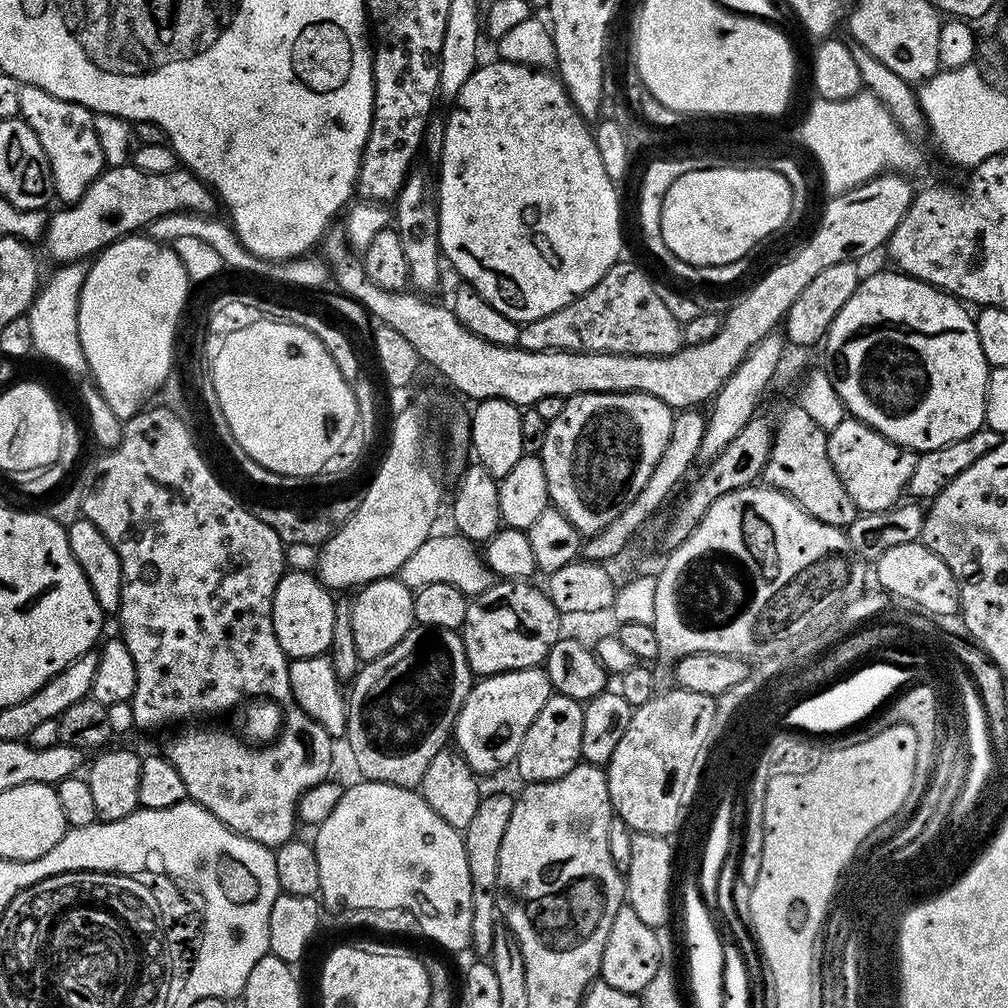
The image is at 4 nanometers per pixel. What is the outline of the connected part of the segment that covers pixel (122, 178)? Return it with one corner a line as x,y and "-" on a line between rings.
127,162
116,167
105,167
94,182
78,198
75,204
61,207
61,212
51,213
47,221
47,231
42,237
42,244
48,247
48,252
56,262
80,262
83,256
92,258
101,250
108,247
115,240
122,239
123,236
131,236
144,230
148,224
155,219
162,218
172,212
188,212
199,214
215,213
218,208
218,197
203,180
187,170
173,170
167,174
163,172
144,172
135,164

